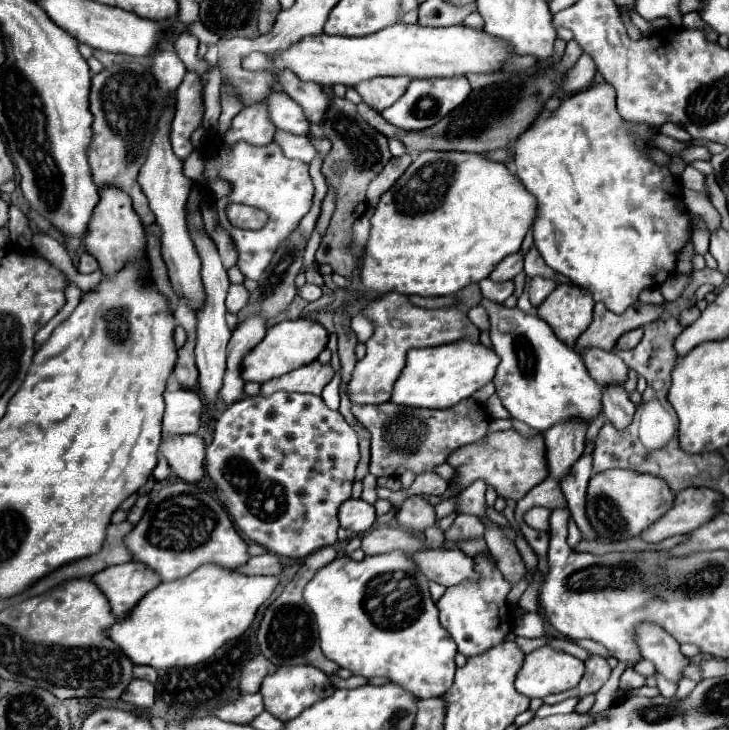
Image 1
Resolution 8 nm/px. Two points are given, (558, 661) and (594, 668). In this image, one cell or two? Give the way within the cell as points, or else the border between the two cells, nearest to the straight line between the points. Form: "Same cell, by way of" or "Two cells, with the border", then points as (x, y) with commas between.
Two cells, with the border (543, 700), (547, 695), (562, 693), (563, 691), (568, 691), (569, 689), (576, 687), (579, 684), (579, 681), (583, 678), (585, 661)

